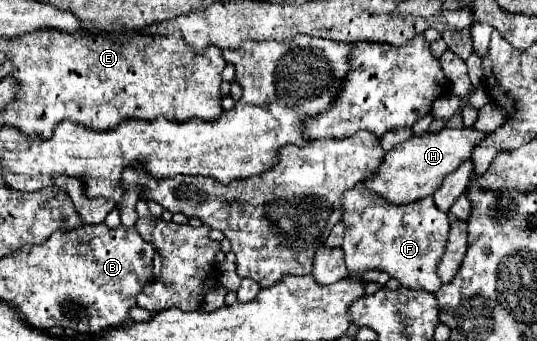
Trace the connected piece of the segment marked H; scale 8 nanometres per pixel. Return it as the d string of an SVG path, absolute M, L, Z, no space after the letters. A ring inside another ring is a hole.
M447 126L441 128L439 132L423 132L421 136L413 134L409 140L397 144L393 150L389 150L383 156L377 174L367 178L365 186L375 190L383 198L387 198L387 202L393 204L415 202L423 196L433 194L451 170L471 160L473 148L479 146L485 138L487 134L475 128L447 128Z

